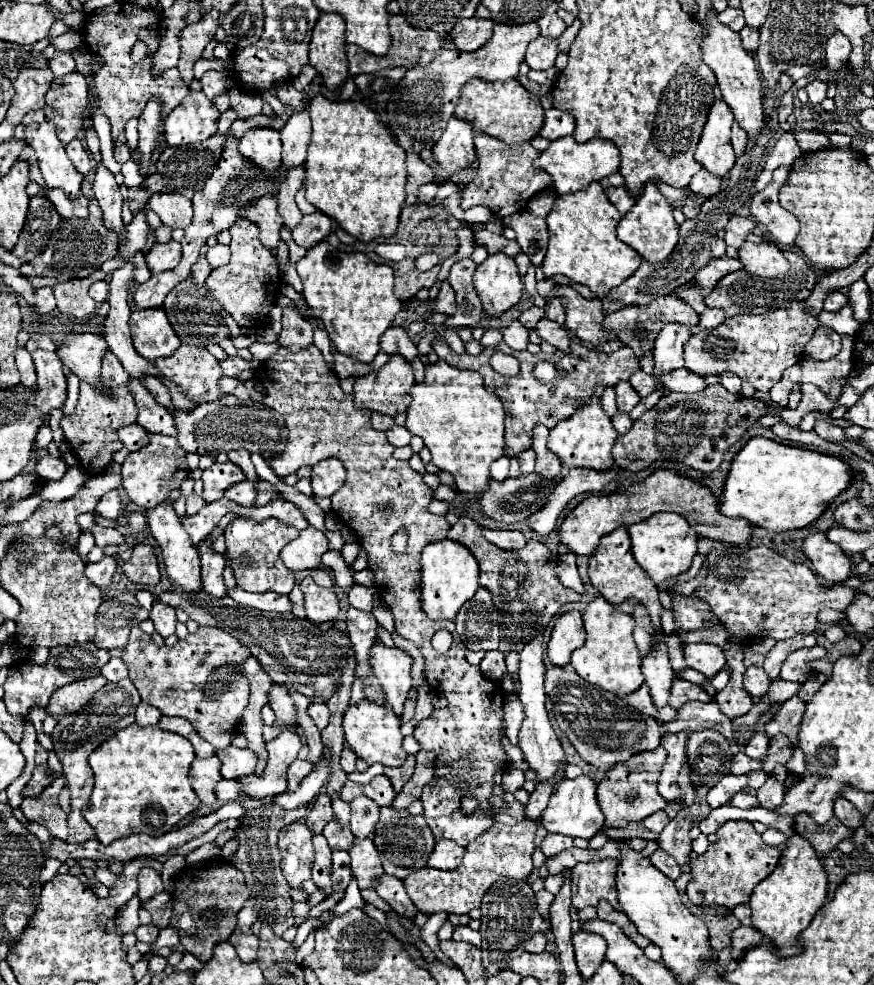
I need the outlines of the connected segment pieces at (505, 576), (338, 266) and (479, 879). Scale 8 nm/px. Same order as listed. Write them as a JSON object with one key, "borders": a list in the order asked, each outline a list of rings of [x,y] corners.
{"borders":[[[[461,516],[461,520],[451,526],[447,538],[469,548],[479,564],[479,586],[491,592],[493,602],[497,604],[497,612],[501,612],[501,640],[497,650],[503,654],[521,652],[525,640],[529,640],[529,636],[537,636],[537,632],[543,632],[553,616],[559,616],[563,612],[561,608],[565,604],[579,602],[583,598],[581,594],[565,588],[559,582],[557,556],[537,540],[529,540],[521,550],[505,552],[489,544],[483,538],[483,528],[477,526],[469,516]]],[[[319,242],[303,256],[303,260],[297,262],[297,272],[303,280],[303,298],[311,308],[313,318],[325,324],[331,346],[359,362],[373,362],[381,350],[379,340],[383,332],[391,326],[395,314],[401,310],[401,302],[393,294],[393,268],[387,264],[373,264],[365,254],[345,254],[327,242]]],[[[523,820],[521,824],[515,826],[503,826],[495,824],[489,828],[489,832],[483,832],[477,836],[477,840],[469,842],[465,848],[465,856],[459,868],[443,872],[435,868],[421,868],[419,872],[411,872],[403,884],[413,900],[413,904],[421,912],[447,912],[447,914],[469,914],[473,908],[479,908],[483,894],[491,888],[491,884],[497,878],[515,878],[515,880],[525,880],[531,870],[531,854],[535,850],[533,838],[535,838],[537,824],[533,820]]]]}

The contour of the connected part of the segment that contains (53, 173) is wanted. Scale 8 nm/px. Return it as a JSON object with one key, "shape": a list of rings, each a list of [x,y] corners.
{"shape":[[[45,120],[25,126],[25,142],[35,150],[41,174],[49,188],[61,188],[71,200],[81,190],[83,176],[73,168],[73,162],[65,154],[65,146],[55,134],[55,124]]]}

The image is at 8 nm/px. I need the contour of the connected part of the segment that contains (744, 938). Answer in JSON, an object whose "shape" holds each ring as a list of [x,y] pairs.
{"shape":[[[743,924],[741,928],[737,928],[731,934],[731,950],[733,950],[731,956],[733,956],[733,960],[739,960],[741,954],[745,954],[749,948],[755,948],[761,944],[763,944],[763,936],[757,934],[753,926]]]}

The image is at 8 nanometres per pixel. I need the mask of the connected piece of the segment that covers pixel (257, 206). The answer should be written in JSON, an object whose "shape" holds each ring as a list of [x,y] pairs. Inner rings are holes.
{"shape":[[[261,196],[261,200],[253,200],[253,204],[245,208],[245,218],[259,226],[259,240],[263,246],[269,250],[277,248],[283,220],[279,218],[275,196]]]}

